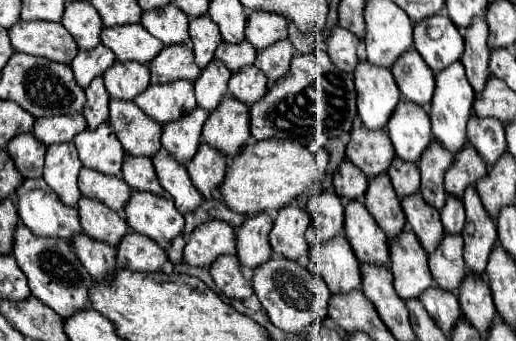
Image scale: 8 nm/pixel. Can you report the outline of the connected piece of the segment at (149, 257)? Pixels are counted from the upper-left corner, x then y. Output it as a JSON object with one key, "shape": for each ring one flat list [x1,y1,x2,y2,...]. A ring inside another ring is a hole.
{"shape":[[135,232,125,234,117,244,117,258,119,266,145,272,159,272,167,262,167,254,157,242,151,242,151,238,143,238]]}

